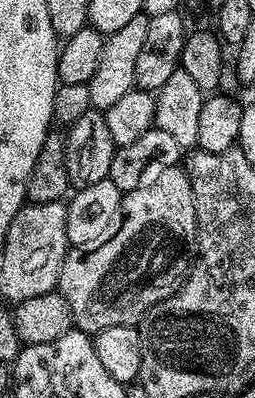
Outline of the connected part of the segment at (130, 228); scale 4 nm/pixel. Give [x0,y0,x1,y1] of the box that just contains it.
[56,165,198,336]

